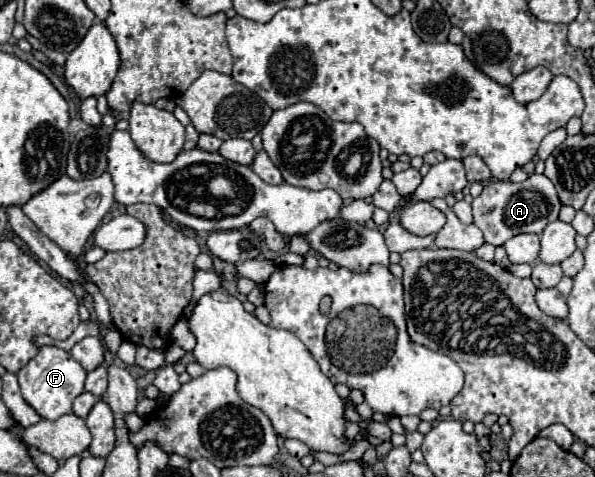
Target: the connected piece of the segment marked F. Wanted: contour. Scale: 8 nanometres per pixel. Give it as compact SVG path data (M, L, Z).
M42 346L38 356L18 370L18 382L24 400L46 420L56 420L72 412L72 400L84 392L86 370L70 356L70 352L56 346Z

